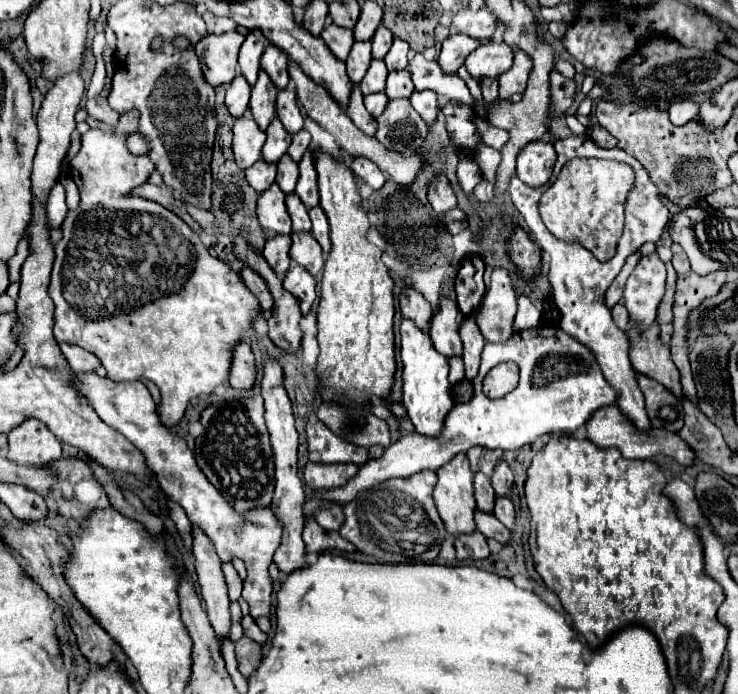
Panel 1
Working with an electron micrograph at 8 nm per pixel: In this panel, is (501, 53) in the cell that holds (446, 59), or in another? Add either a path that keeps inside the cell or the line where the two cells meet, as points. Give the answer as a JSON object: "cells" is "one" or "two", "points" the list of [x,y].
{"cells":"two","points":[[464,65],[465,60],[468,58],[468,55],[470,55],[471,52],[474,52],[480,46],[481,40]]}

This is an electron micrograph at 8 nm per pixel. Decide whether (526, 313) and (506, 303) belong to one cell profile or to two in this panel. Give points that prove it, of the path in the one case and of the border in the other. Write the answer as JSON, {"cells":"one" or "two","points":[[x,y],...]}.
{"cells":"two","points":[[513,332],[512,325],[514,322],[514,317],[517,313],[517,295],[515,292],[514,285]]}

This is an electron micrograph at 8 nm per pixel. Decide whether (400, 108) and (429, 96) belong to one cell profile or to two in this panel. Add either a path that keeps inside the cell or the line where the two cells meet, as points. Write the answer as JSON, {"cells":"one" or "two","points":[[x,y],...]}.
{"cells":"two","points":[[409,98],[412,107],[415,109],[415,112],[418,112],[418,115],[422,117],[422,119],[427,124],[429,124]]}

